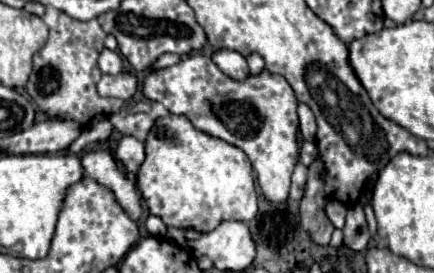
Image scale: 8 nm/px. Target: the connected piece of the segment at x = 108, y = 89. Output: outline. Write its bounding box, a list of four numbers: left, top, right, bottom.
[98,73,138,99]

